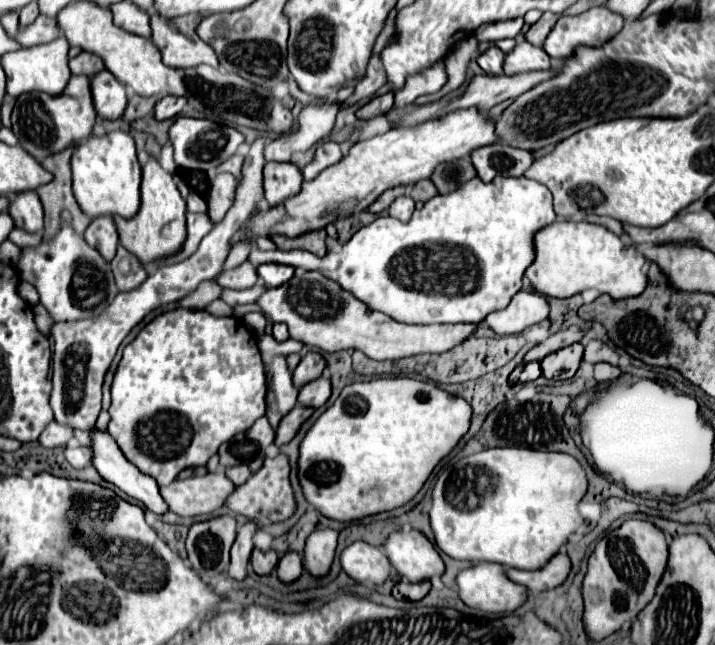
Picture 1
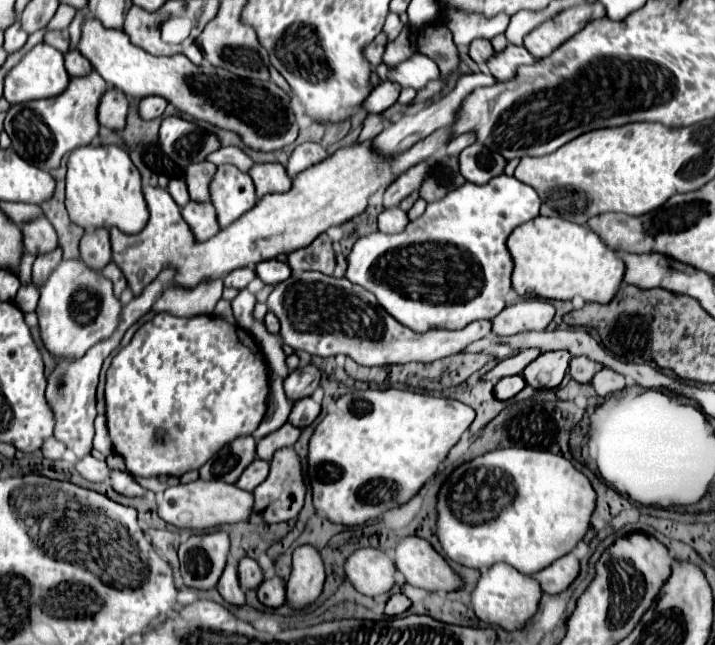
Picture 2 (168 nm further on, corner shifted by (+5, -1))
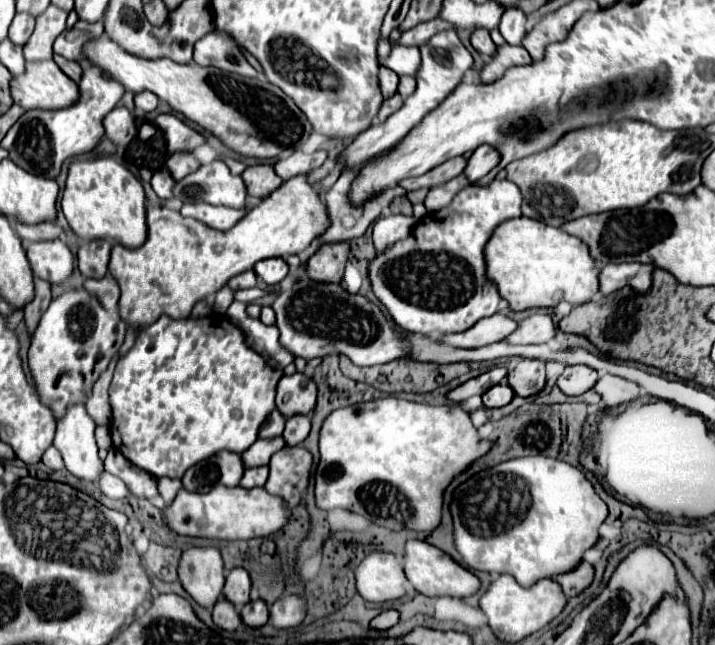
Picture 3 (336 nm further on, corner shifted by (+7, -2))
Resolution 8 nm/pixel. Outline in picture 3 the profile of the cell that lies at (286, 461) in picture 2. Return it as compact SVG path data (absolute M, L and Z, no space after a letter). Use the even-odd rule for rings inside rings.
M286 446L270 458L270 476L266 490L280 496L288 510L302 502L302 494L308 488L312 454L304 446Z

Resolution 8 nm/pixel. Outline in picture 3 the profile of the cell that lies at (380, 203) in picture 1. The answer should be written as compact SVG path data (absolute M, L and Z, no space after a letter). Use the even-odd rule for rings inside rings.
M456 156L456 158L450 158L442 164L438 164L436 168L428 170L426 174L422 176L416 176L416 178L404 178L398 182L400 188L404 188L406 192L410 190L418 190L418 188L434 188L434 186L440 186L452 178L456 178L458 174L462 174L466 166L466 160L462 156Z

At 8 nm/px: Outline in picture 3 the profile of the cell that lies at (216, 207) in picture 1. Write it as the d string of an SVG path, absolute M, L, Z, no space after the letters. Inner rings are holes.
M172 154L168 158L168 170L176 182L180 182L180 178L186 178L188 174L192 174L192 170L198 168L200 162L192 154Z

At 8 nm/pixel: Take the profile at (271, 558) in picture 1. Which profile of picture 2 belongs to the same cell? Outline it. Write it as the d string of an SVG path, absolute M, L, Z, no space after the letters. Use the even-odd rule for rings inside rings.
M244 557L238 565L238 581L240 585L248 591L248 589L258 589L258 585L262 583L262 569L258 567L258 563L250 557Z

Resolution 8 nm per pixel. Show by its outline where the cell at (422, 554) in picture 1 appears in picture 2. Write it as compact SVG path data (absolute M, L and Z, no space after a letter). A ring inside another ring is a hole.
M406 537L398 543L394 555L398 571L406 577L406 583L412 587L420 587L426 591L460 591L464 587L464 579L446 563L446 559L436 553L436 549L420 537Z

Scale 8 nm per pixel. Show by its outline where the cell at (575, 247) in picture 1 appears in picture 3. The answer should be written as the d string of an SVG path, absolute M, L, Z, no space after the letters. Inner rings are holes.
M512 218L510 222L502 222L488 246L486 246L486 262L488 262L488 278L496 282L500 296L508 300L512 310L526 310L526 308L544 308L544 306L558 306L562 300L578 306L582 302L590 302L600 292L600 268L596 260L590 256L588 244L580 242L580 238L566 234L562 228L548 226L544 222L536 222L530 218Z

